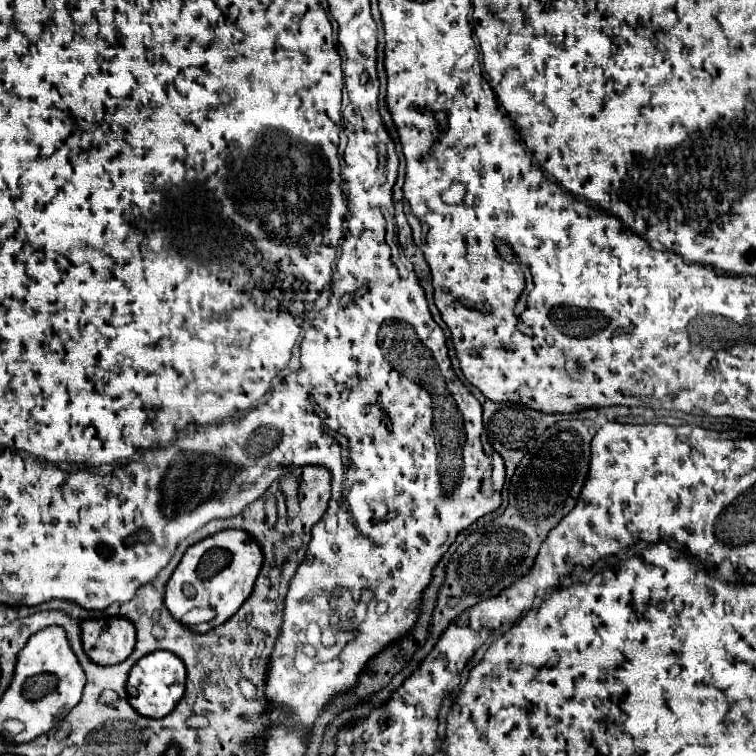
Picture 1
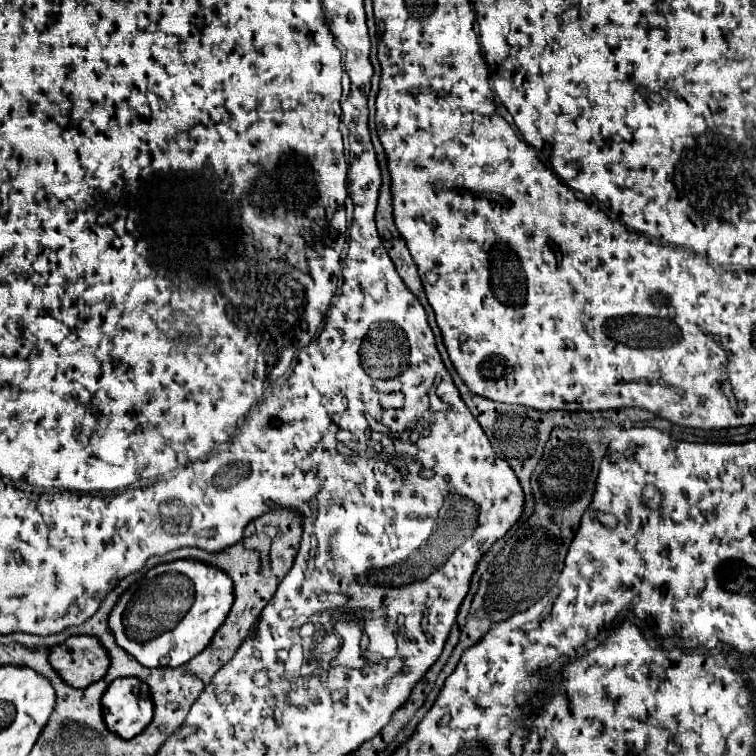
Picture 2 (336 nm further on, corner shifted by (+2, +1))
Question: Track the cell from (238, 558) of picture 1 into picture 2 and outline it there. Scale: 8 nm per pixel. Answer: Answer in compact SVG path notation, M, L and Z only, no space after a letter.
M192 558L174 560L168 564L158 564L150 568L140 582L132 584L120 596L108 622L112 624L116 642L124 650L128 650L128 654L132 654L140 664L148 668L156 668L156 666L176 668L186 664L190 658L200 654L210 644L216 630L224 624L232 604L234 604L234 584L224 570L212 564L206 564L202 560L192 560Z

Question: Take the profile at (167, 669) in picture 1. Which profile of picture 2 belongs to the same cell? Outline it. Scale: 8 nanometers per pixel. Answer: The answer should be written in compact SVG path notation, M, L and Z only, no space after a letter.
M138 678L114 680L102 696L102 716L108 730L120 738L134 738L154 716L154 702L146 682Z

